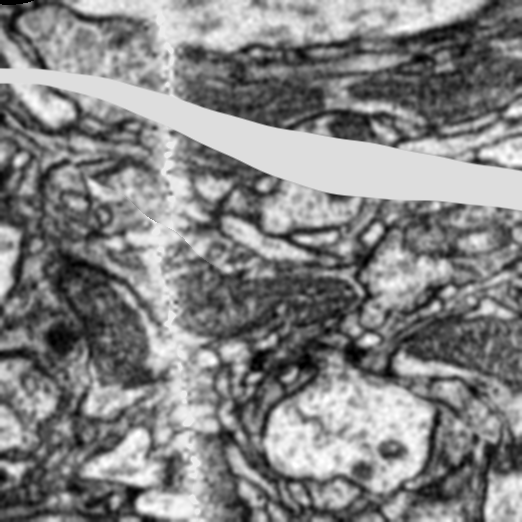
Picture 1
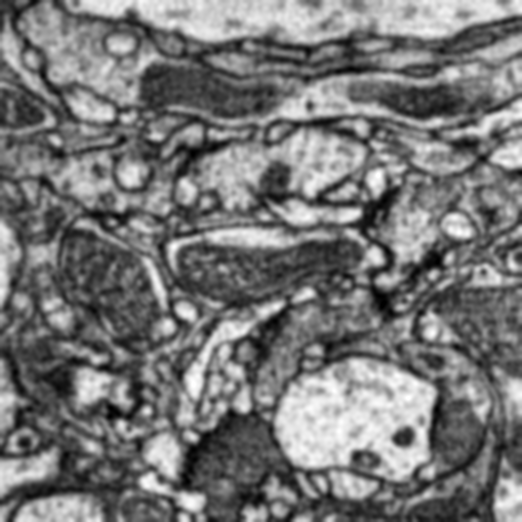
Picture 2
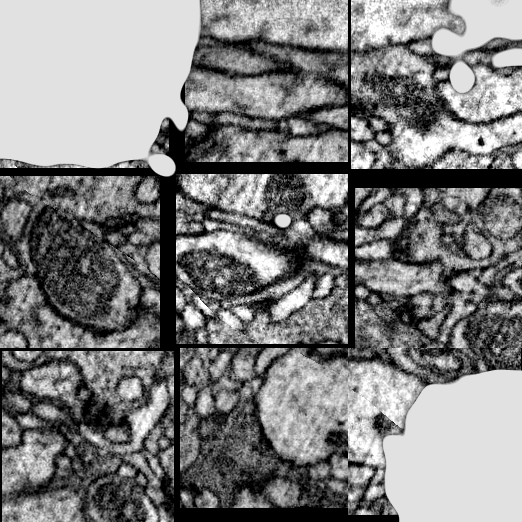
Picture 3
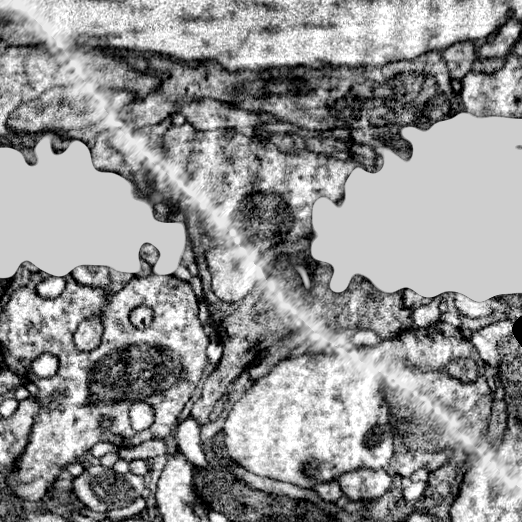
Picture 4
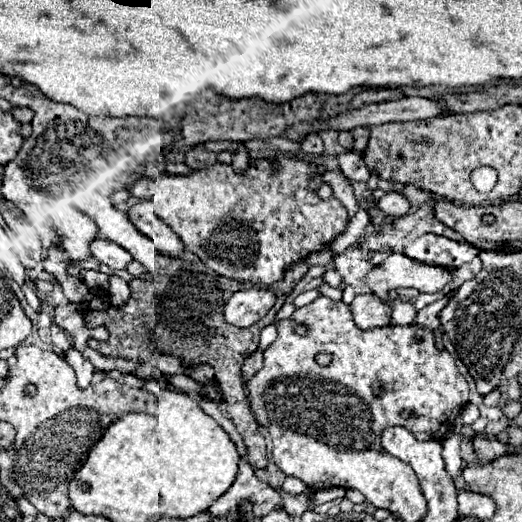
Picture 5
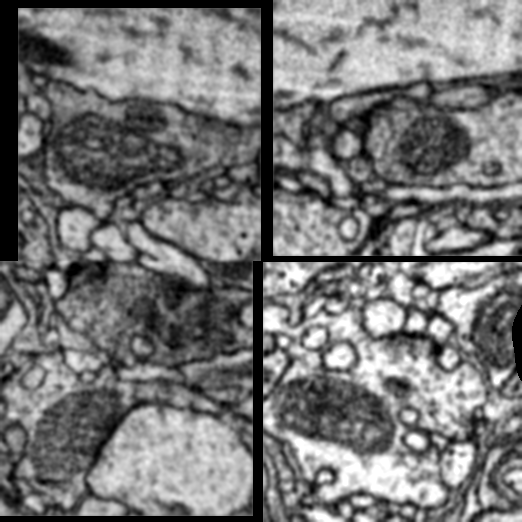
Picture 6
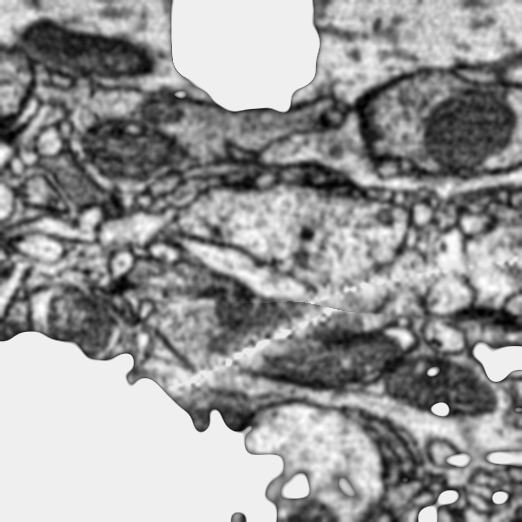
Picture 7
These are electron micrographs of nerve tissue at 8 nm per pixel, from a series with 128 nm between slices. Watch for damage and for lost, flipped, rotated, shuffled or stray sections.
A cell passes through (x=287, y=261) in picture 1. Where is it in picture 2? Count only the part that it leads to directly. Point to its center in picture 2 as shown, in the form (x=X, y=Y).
(x=296, y=214)

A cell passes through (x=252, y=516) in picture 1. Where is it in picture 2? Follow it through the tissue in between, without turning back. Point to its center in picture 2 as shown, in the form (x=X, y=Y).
(x=280, y=511)

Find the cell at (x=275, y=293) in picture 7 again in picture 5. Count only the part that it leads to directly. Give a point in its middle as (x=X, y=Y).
(x=74, y=164)

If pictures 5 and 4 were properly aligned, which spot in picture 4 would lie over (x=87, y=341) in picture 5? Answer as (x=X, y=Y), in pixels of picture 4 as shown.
(x=397, y=308)

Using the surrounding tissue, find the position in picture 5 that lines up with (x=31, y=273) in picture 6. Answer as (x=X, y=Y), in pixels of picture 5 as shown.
(x=37, y=283)

